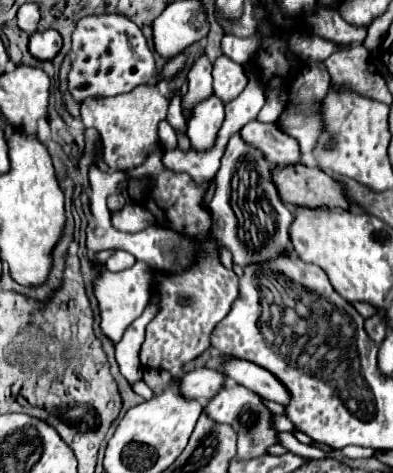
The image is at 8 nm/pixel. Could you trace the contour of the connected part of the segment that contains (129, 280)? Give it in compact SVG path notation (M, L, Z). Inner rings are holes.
M142 261L136 263L123 272L109 272L109 270L101 270L101 274L97 274L93 278L93 294L97 298L97 306L99 306L99 316L101 316L101 330L103 334L117 344L123 336L123 332L127 330L127 326L137 320L141 316L141 312L145 310L149 296L151 296L151 276L153 270Z

